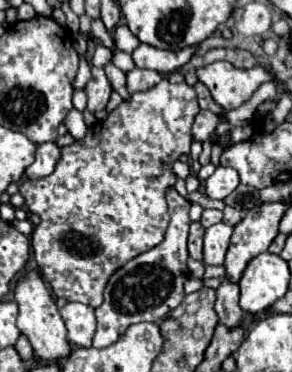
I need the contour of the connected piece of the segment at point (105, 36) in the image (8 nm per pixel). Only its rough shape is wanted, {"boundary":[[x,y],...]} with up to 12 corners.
{"boundary":[[101,19],[91,21],[91,35],[105,47],[113,47],[111,33]]}

